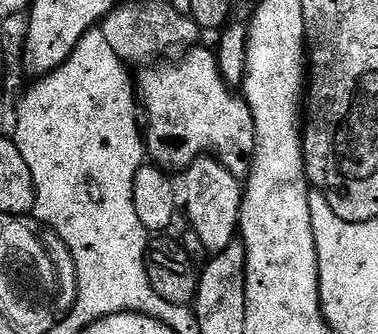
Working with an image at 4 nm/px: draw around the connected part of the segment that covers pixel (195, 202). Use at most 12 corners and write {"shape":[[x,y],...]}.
{"shape":[[216,157],[184,172],[183,211],[210,256],[239,235],[242,180]]}

